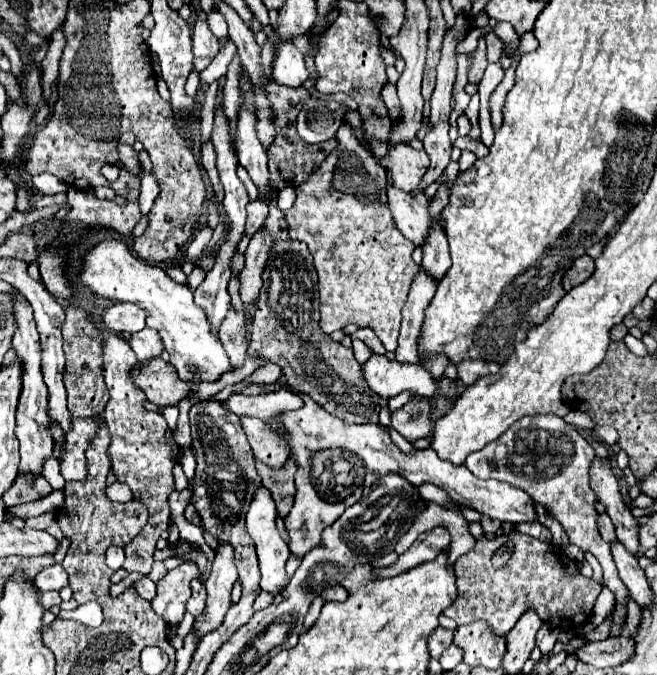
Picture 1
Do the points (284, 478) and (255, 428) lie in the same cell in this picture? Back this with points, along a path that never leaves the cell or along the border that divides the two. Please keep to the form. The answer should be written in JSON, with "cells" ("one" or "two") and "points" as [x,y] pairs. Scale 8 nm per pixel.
{"cells":"two","points":[[255,459],[261,460],[265,465],[279,469],[279,467],[284,465],[288,456],[291,455]]}

